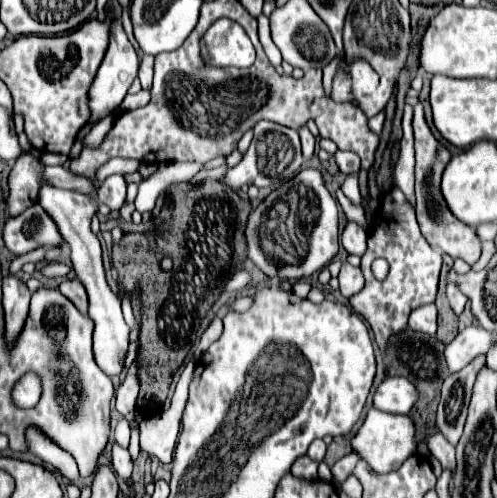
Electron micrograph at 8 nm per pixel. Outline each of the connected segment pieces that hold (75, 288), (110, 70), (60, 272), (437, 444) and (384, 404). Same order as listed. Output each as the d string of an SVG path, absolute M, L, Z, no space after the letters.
M75 278L75 280L63 280L57 290L59 290L63 296L67 296L67 298L77 306L79 312L87 314L87 292L85 292L83 284L81 284L77 278Z
M115 18L111 22L111 38L109 38L109 46L107 46L107 54L99 66L99 72L93 80L93 86L89 90L89 96L91 96L91 102L89 102L89 108L91 108L91 120L99 122L101 118L105 118L107 114L111 114L119 104L121 100L125 98L133 78L137 76L137 70L139 70L139 58L137 58L137 52L133 48L133 44L129 42L125 30L123 30L123 24L121 24L121 18Z
M60 262L46 263L41 269L42 274L46 277L64 277L69 271L70 268Z
M435 434L435 438L431 438L429 450L441 462L443 468L455 470L455 446L451 446L441 434Z
M401 376L385 378L373 394L373 408L391 414L409 414L415 402L417 402L415 386Z

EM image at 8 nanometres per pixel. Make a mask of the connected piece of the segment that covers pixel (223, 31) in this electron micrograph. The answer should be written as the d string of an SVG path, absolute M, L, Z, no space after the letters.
M219 18L209 26L201 42L203 60L215 68L247 68L255 62L255 48L247 32L229 18Z

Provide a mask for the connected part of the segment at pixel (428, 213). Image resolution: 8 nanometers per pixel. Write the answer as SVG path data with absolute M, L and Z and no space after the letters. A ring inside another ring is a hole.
M421 104L413 106L413 134L415 134L415 152L417 152L417 180L415 180L417 206L415 206L415 210L417 210L417 222L419 222L421 234L433 248L439 248L441 252L449 254L451 258L463 258L467 264L473 264L481 254L481 242L473 228L459 222L449 212L449 208L441 196L439 182L441 182L441 174L443 174L447 162L451 160L451 152L441 142L437 142L435 136L431 134L431 130L423 118Z

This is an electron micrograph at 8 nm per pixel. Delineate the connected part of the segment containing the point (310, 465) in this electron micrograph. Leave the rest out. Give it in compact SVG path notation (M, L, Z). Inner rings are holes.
M301 456L301 458L293 464L291 474L295 474L295 478L319 478L315 460L311 460L311 458L307 458L307 456Z

